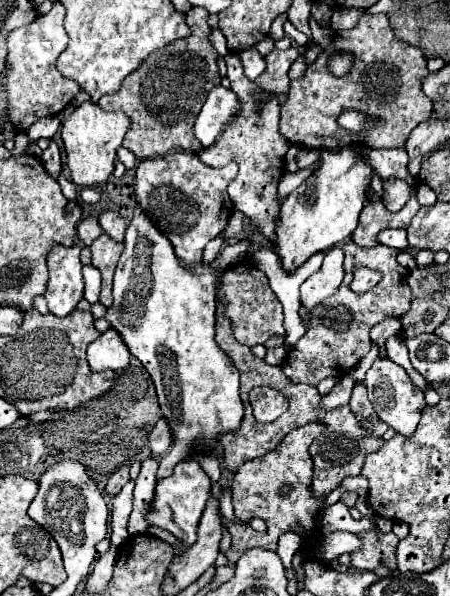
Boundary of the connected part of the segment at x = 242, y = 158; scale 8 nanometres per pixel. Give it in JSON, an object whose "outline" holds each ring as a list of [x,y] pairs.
{"outline":[[[228,53],[226,57],[226,67],[228,67],[228,79],[232,85],[232,91],[240,99],[240,109],[238,113],[228,121],[226,129],[222,135],[216,139],[216,143],[204,151],[198,153],[200,161],[204,161],[210,167],[224,167],[228,163],[238,163],[240,171],[232,185],[228,185],[228,195],[234,203],[234,209],[244,213],[256,227],[258,231],[272,241],[274,235],[274,219],[276,219],[276,209],[278,209],[278,181],[284,175],[284,163],[286,163],[286,153],[290,149],[290,143],[280,135],[278,131],[278,121],[280,121],[280,103],[272,95],[266,103],[260,103],[262,89],[248,81],[242,73],[242,61],[234,55]]]}

